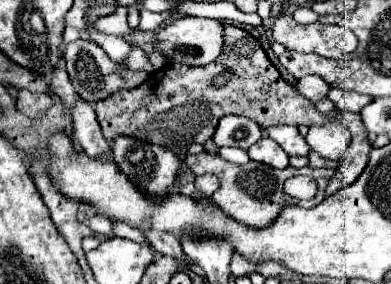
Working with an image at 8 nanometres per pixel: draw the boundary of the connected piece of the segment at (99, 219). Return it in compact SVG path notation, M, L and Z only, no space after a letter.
M93 216L93 218L89 220L89 228L91 228L93 232L105 236L105 238L113 238L113 236L115 236L111 222L109 222L107 218L103 218L103 216Z

